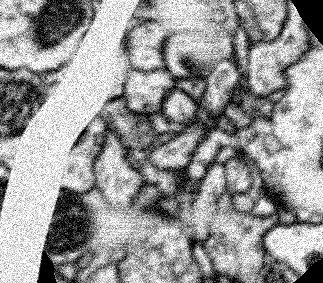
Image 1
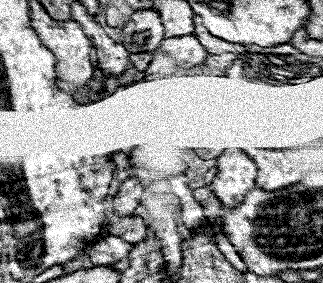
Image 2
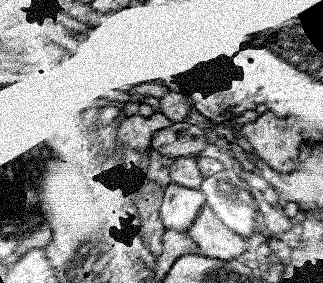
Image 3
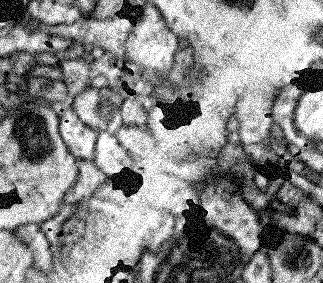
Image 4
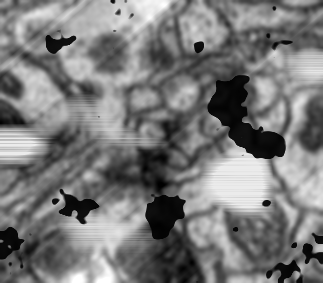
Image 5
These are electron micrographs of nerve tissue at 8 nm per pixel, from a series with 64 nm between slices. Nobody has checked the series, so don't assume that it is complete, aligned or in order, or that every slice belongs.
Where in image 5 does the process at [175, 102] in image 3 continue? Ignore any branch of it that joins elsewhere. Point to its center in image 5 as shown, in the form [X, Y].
[144, 98]

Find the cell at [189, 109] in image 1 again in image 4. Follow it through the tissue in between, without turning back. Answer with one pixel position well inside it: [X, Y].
[138, 141]

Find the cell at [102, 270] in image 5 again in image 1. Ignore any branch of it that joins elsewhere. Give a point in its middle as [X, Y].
[105, 280]

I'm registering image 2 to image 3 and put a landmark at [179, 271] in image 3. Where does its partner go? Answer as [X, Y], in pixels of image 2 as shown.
[229, 30]

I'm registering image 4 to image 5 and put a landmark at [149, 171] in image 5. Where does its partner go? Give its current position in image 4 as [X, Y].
[212, 169]

